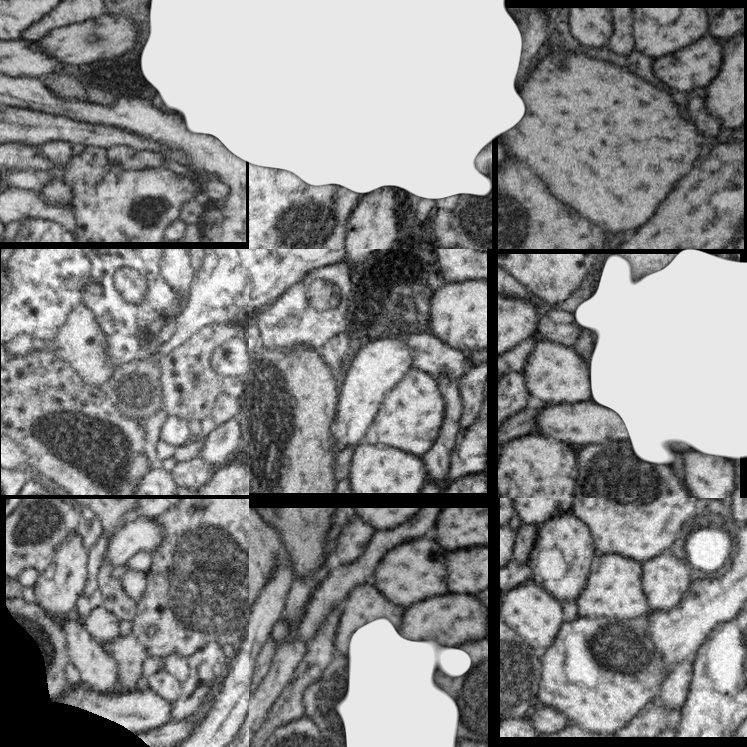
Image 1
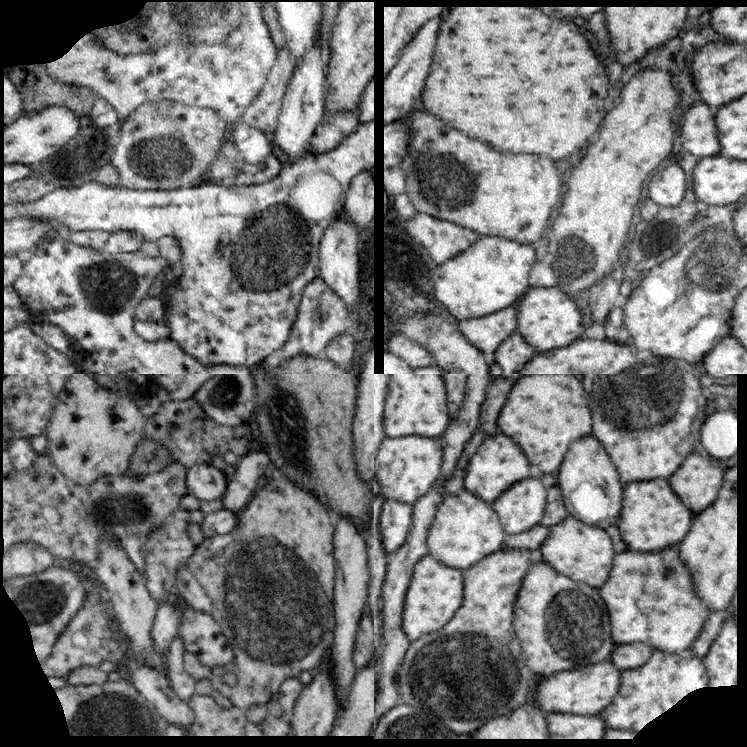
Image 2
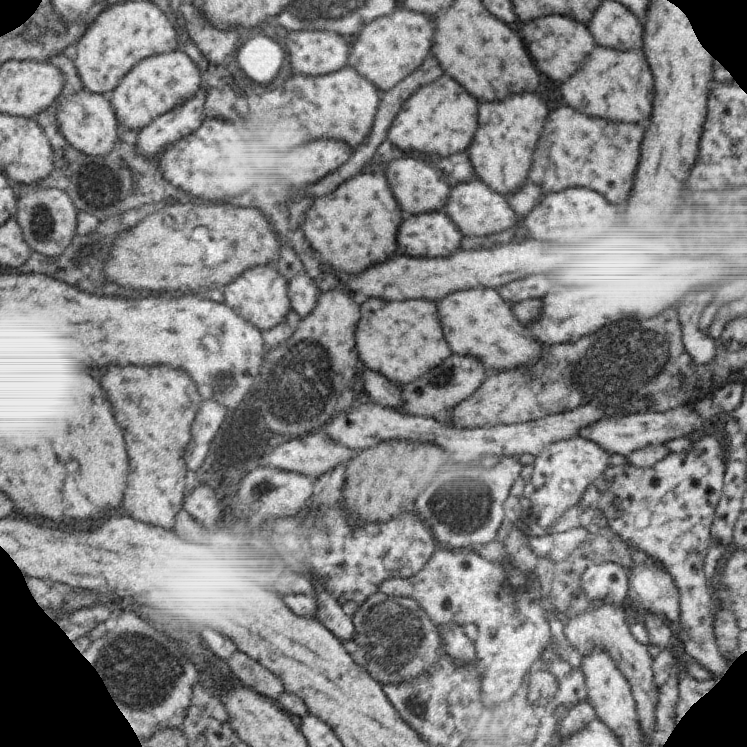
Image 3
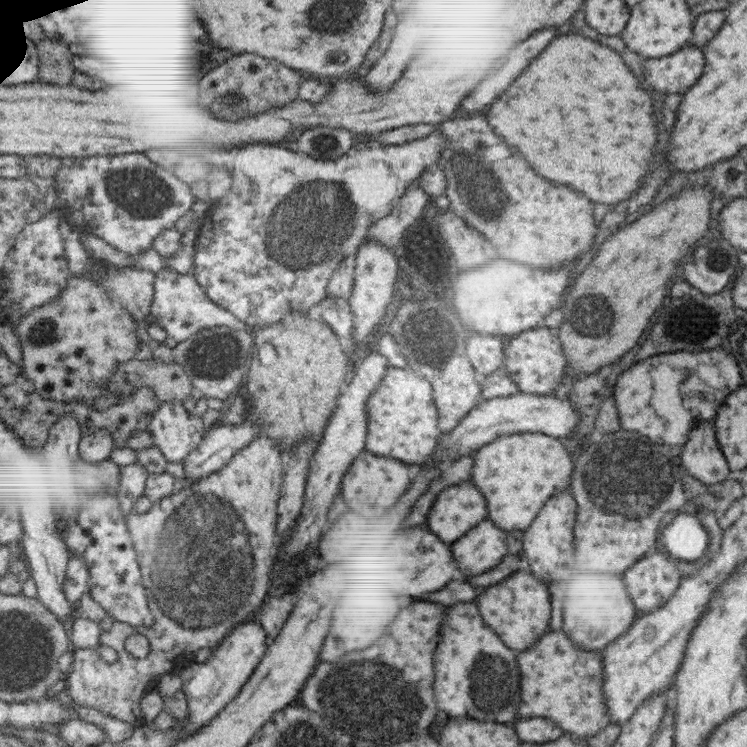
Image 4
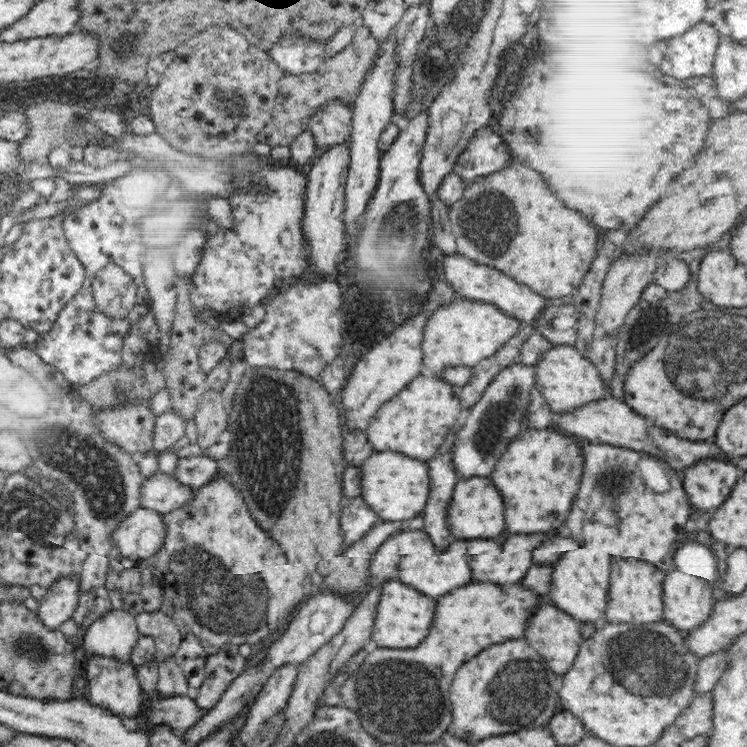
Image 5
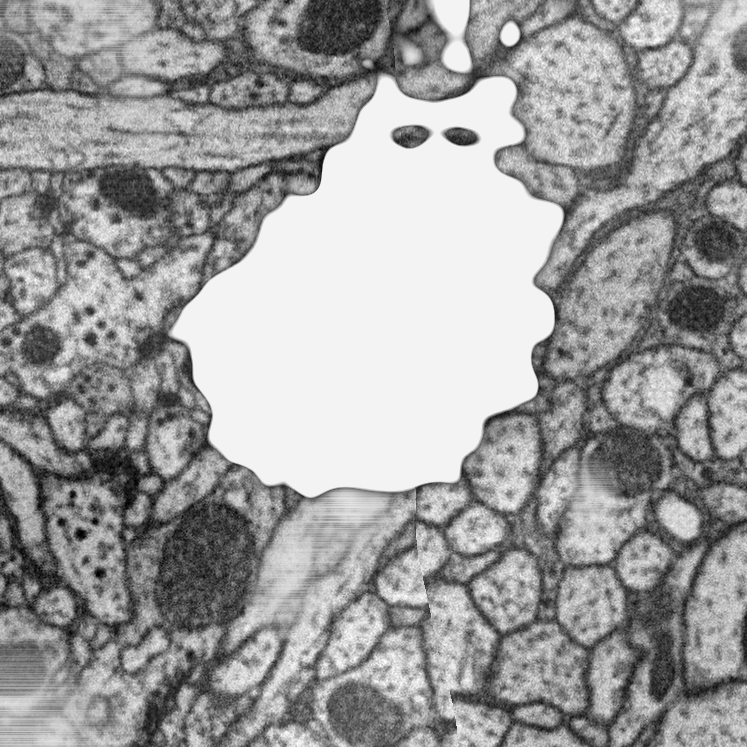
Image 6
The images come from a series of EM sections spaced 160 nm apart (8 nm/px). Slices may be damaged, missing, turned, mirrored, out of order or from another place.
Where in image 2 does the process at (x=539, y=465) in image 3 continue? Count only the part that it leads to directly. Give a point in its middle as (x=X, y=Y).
(x=205, y=481)

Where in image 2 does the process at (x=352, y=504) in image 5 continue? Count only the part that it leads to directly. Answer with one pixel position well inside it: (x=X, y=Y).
(x=396, y=520)

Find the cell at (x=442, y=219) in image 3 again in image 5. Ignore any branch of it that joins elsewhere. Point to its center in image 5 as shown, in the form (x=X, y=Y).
(x=476, y=512)

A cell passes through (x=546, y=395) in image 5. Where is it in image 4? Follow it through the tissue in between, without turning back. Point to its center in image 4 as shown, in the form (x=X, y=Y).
(x=535, y=360)

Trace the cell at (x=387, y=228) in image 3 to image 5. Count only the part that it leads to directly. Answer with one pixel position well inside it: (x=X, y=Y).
(x=540, y=474)

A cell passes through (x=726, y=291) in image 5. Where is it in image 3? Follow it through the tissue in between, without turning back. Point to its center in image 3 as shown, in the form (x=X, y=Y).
(x=19, y=145)

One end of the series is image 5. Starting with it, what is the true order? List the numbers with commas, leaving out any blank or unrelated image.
5, 1, 2, 4, 6, 3

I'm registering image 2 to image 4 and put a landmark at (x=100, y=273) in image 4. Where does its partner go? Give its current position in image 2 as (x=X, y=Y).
(x=85, y=362)

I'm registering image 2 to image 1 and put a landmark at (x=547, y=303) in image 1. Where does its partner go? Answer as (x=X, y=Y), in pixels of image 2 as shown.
(x=534, y=254)

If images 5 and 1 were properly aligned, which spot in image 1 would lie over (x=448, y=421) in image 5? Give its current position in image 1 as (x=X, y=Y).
(x=451, y=416)

